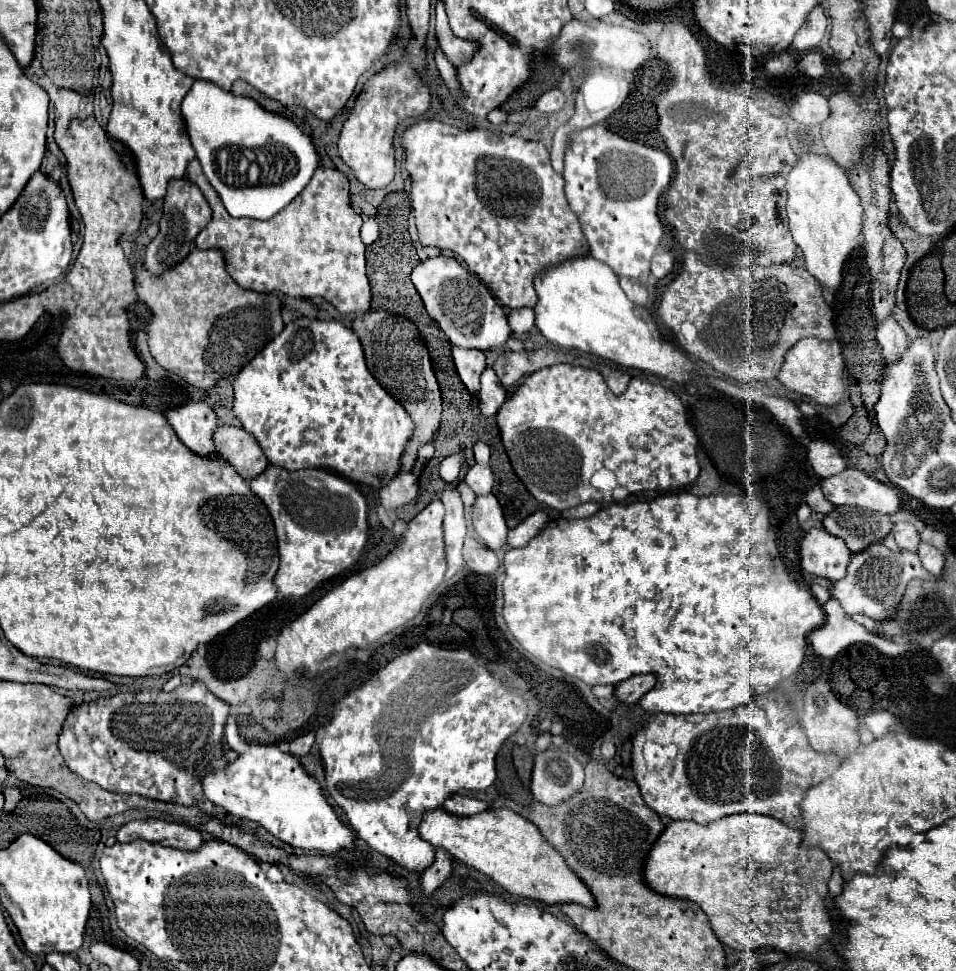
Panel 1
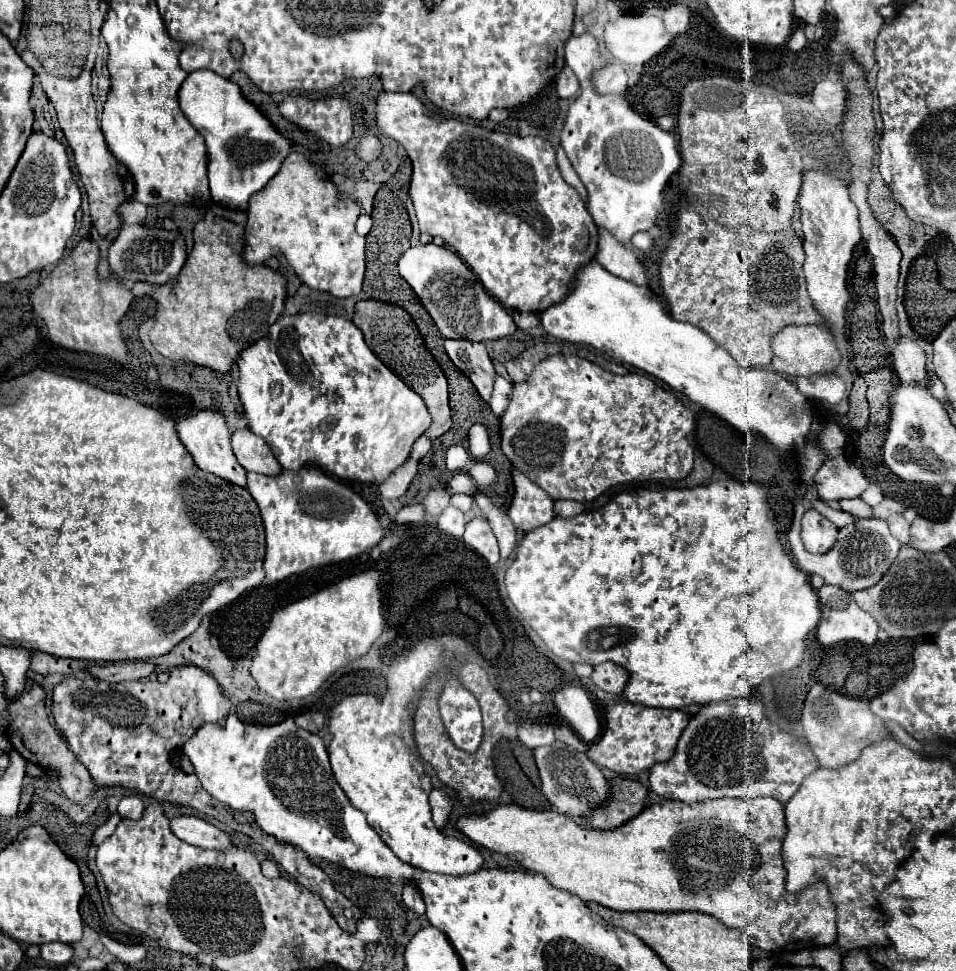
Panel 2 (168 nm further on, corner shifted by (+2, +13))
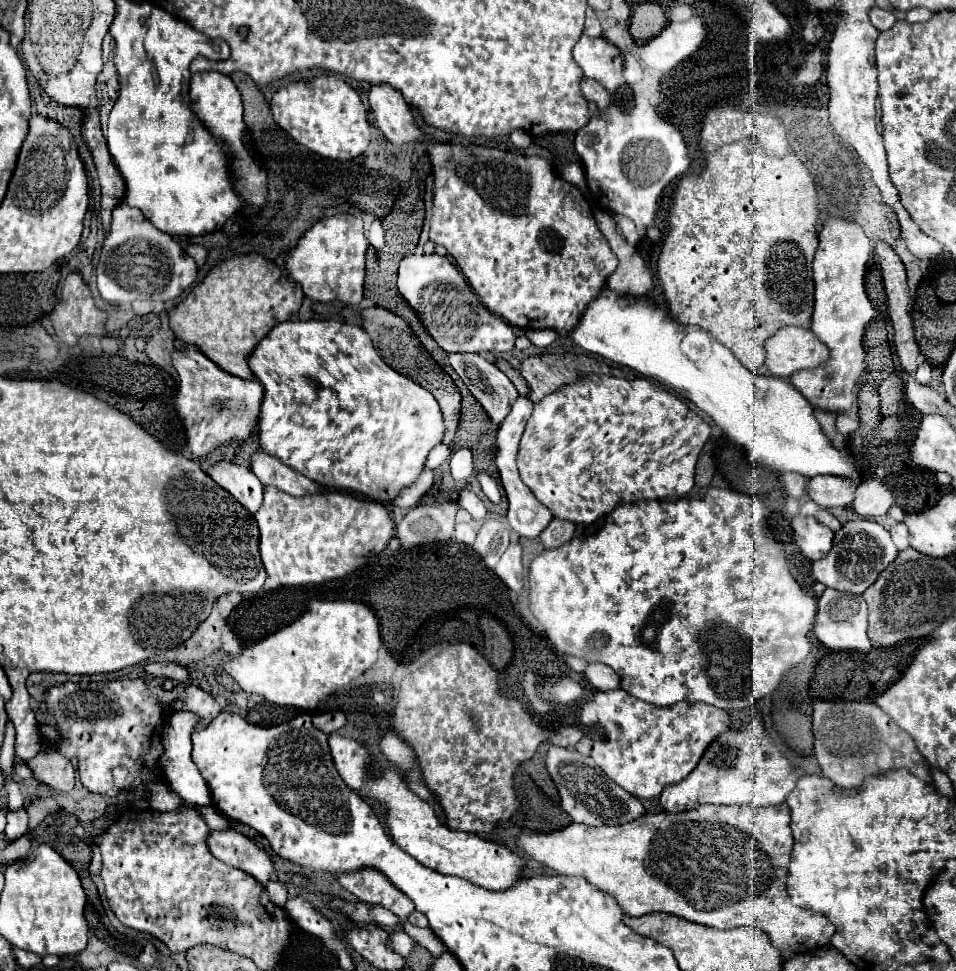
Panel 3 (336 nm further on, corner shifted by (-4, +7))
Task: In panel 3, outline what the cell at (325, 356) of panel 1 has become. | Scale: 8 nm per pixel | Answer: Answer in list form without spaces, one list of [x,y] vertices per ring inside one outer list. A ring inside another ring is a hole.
[[[308,320],[308,321],[284,321],[280,325],[276,325],[254,349],[254,353],[248,359],[256,379],[262,383],[264,387],[264,401],[262,401],[262,409],[260,409],[260,423],[258,423],[258,439],[260,439],[260,449],[268,455],[278,457],[282,463],[286,463],[288,467],[300,471],[302,475],[310,477],[312,481],[316,481],[318,485],[326,487],[326,489],[336,489],[336,491],[354,491],[354,493],[362,493],[374,501],[392,501],[404,487],[412,485],[420,471],[424,469],[426,463],[426,455],[430,453],[430,449],[438,443],[442,443],[442,435],[444,435],[444,423],[442,423],[442,413],[438,407],[438,401],[432,397],[430,391],[426,391],[424,387],[416,385],[414,381],[406,379],[404,375],[396,373],[394,369],[390,369],[376,353],[368,333],[358,327],[358,325],[348,325],[348,323],[338,323],[336,320]]]

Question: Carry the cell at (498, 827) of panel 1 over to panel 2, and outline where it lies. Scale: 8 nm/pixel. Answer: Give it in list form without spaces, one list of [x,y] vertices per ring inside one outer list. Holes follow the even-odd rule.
[[[756,797],[756,799],[712,799],[712,801],[704,801],[704,803],[694,803],[694,805],[686,805],[680,801],[660,801],[656,805],[650,805],[644,809],[644,813],[640,813],[638,817],[634,817],[632,821],[628,821],[626,825],[612,829],[612,831],[590,831],[580,827],[578,821],[574,821],[572,817],[566,817],[562,813],[556,811],[538,811],[538,809],[522,809],[520,805],[494,805],[488,813],[482,815],[474,815],[468,813],[464,817],[458,819],[456,823],[458,831],[462,835],[466,835],[472,843],[478,843],[494,853],[506,855],[512,861],[520,863],[526,871],[532,873],[542,873],[546,877],[546,881],[550,881],[550,885],[556,885],[556,889],[568,889],[568,893],[578,895],[582,901],[594,901],[600,903],[604,907],[610,907],[614,911],[702,911],[702,913],[710,913],[714,917],[718,917],[726,927],[736,929],[746,941],[750,941],[752,945],[770,951],[770,953],[794,953],[794,951],[802,951],[802,949],[816,949],[816,947],[828,947],[834,945],[838,935],[836,935],[836,909],[830,901],[830,893],[826,891],[826,881],[816,881],[812,885],[808,885],[804,891],[800,893],[788,893],[786,891],[786,869],[782,863],[782,839],[786,835],[786,819],[784,819],[784,805],[772,797]]]

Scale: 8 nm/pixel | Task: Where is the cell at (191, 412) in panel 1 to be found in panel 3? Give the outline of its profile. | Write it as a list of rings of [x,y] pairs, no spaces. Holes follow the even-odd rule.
[[[220,461],[218,465],[208,469],[208,475],[228,493],[234,495],[234,499],[246,507],[250,513],[256,513],[262,505],[262,483],[258,477],[236,463]]]

